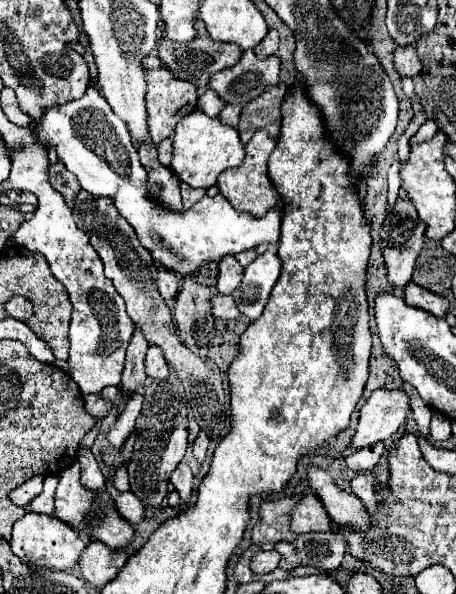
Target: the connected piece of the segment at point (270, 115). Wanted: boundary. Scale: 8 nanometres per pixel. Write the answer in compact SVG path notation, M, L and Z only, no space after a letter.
M278 83L274 87L268 87L260 97L244 105L238 123L242 143L248 143L256 129L266 129L274 139L280 135L280 125L282 125L280 105L286 99L288 91L290 87L286 83Z

